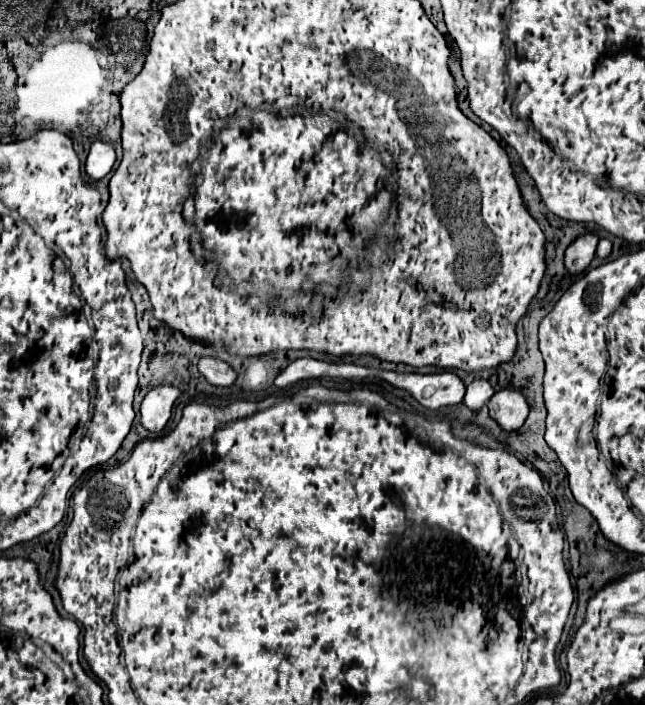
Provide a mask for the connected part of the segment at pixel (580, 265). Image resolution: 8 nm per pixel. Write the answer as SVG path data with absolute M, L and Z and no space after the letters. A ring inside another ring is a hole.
M585 233L577 237L565 251L565 267L569 273L581 273L585 267L591 263L595 257L595 247L597 247L599 237L595 233Z

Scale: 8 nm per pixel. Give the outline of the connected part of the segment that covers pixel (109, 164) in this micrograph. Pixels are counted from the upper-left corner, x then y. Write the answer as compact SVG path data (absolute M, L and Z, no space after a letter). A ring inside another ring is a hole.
M95 141L89 149L85 171L91 179L103 179L113 169L113 163L115 163L115 149L109 143Z

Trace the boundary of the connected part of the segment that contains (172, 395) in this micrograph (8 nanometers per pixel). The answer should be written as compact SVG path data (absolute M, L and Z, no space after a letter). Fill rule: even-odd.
M159 385L159 387L151 389L141 403L143 427L159 433L167 425L167 421L171 417L171 407L179 395L181 395L181 391L173 385Z

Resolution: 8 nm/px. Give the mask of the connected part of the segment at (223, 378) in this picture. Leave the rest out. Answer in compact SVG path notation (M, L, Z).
M201 357L197 363L197 369L211 385L217 385L217 387L229 387L237 379L235 369L229 363L215 357Z

